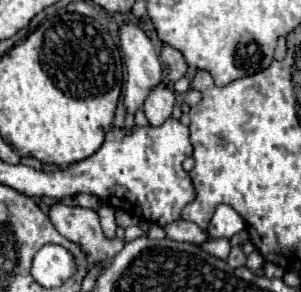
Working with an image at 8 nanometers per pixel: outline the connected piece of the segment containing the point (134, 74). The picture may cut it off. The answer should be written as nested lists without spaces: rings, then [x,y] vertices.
[[[124,24],[120,28],[120,46],[128,74],[124,106],[126,112],[136,114],[138,110],[142,110],[142,104],[150,94],[150,88],[160,84],[162,64],[150,38],[136,24]]]

